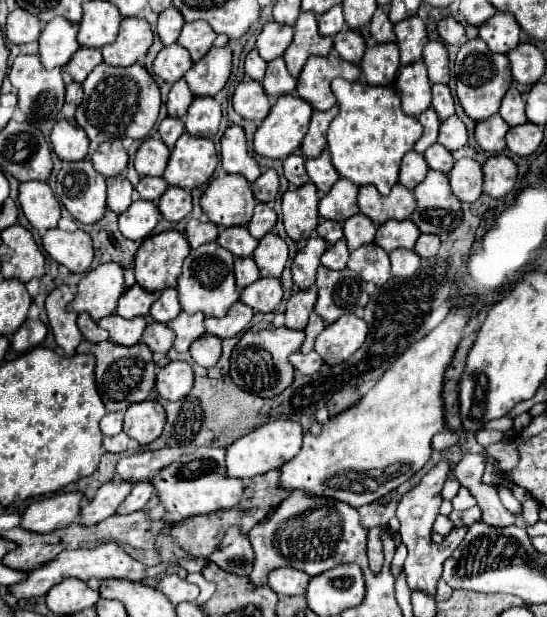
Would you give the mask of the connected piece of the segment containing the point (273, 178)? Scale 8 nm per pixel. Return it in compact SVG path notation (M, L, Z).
M268 169L266 173L262 173L252 183L252 191L254 191L254 197L258 201L264 201L264 203L274 201L278 195L278 173L274 169Z

